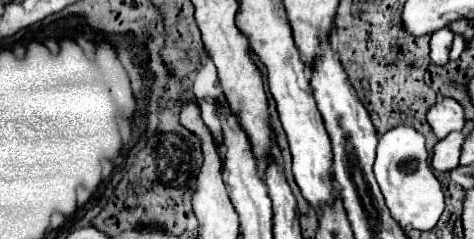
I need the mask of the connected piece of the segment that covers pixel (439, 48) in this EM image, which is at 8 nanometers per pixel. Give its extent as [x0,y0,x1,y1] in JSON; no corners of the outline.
[430,27,454,65]

